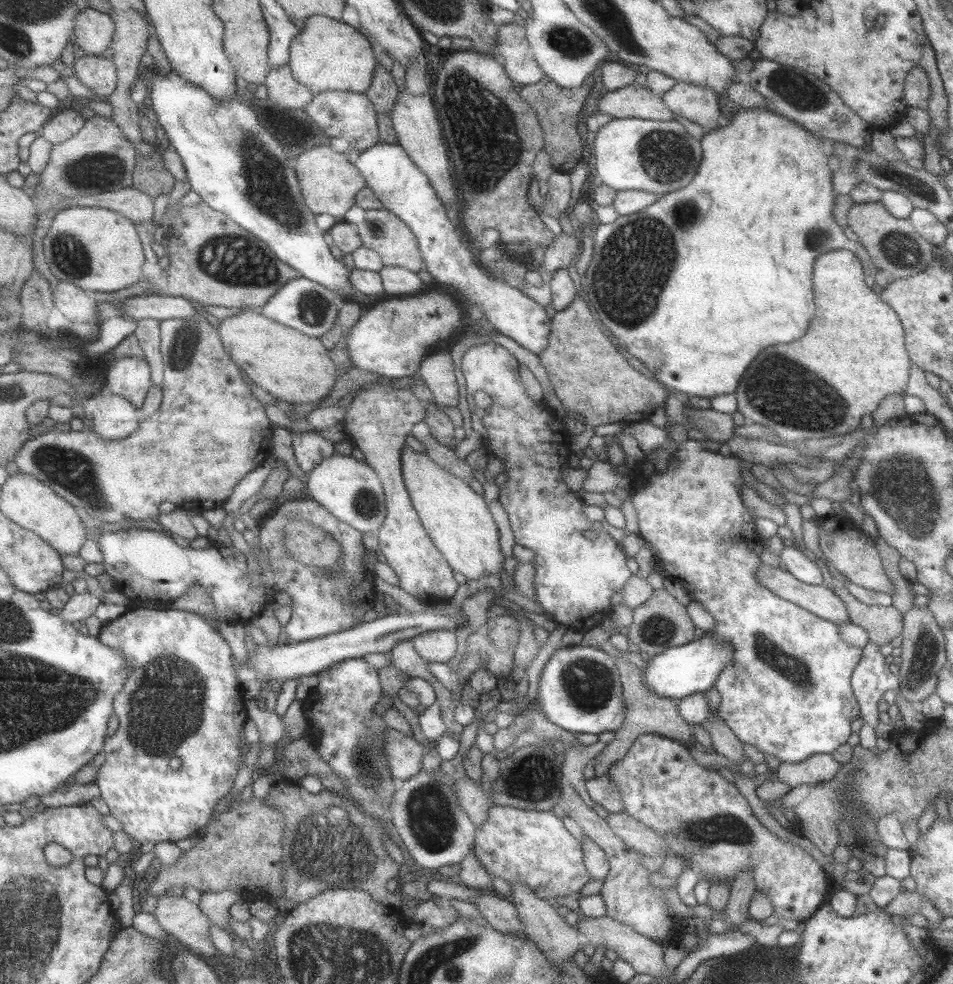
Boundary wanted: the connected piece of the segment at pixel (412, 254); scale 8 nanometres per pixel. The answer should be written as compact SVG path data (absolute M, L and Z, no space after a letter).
M381 207L365 209L363 222L358 224L357 231L362 246L374 250L380 256L383 267L398 266L415 273L423 267L423 260L415 235L406 223L391 211Z

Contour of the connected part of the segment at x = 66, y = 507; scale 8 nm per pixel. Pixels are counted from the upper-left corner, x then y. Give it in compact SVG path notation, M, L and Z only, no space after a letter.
M17 472L7 478L2 485L2 511L19 526L35 531L41 538L51 543L62 555L78 555L88 539L85 518L77 508L73 508L65 498L59 498L49 485L32 474Z

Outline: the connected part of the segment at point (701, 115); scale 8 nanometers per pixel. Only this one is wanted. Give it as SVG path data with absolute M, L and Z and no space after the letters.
M675 81L660 97L671 113L696 122L705 132L718 127L717 118L720 111L718 94L714 90L693 83Z

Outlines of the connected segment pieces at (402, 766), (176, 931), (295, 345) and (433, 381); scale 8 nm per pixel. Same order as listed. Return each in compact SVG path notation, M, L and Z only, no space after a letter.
M391 728L384 730L384 753L390 766L392 777L397 783L407 780L421 770L421 760L425 756L424 745L412 736Z
M168 892L159 897L154 916L167 934L191 951L207 958L218 955L211 938L210 919L195 901Z
M243 309L242 312L223 319L218 323L218 332L227 353L250 381L276 399L293 404L316 404L327 398L340 377L335 361L331 359L331 352L319 338L279 324L261 314L259 309Z
M430 352L417 370L417 375L425 383L437 405L455 407L457 404L459 396L453 373L454 365L450 352Z

